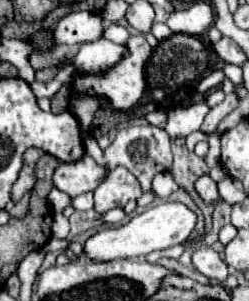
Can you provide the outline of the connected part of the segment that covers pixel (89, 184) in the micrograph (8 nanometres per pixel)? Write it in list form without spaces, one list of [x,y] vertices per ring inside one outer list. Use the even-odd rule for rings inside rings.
[[[87,152],[77,162],[61,164],[53,174],[55,186],[67,192],[71,198],[83,192],[93,192],[105,178],[107,178],[107,170],[99,166]]]

